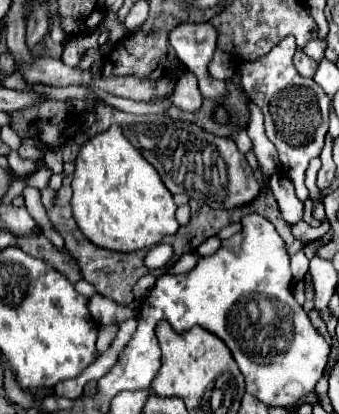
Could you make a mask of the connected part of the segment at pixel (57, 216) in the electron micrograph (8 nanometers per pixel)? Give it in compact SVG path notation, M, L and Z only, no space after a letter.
M62 185L62 189L56 193L56 199L54 199L54 205L52 209L46 209L48 213L48 219L50 223L54 225L54 229L64 237L64 245L68 249L68 253L76 259L78 263L78 269L82 273L82 279L86 279L90 285L94 285L94 289L120 303L120 305L130 305L134 301L134 295L132 295L132 287L136 285L136 281L150 273L150 269L144 265L144 257L146 257L146 251L134 251L134 253L116 253L116 251L106 251L106 249L100 249L96 245L90 245L90 241L86 241L72 217L72 209L70 209L70 197L72 197L72 189L68 185Z

